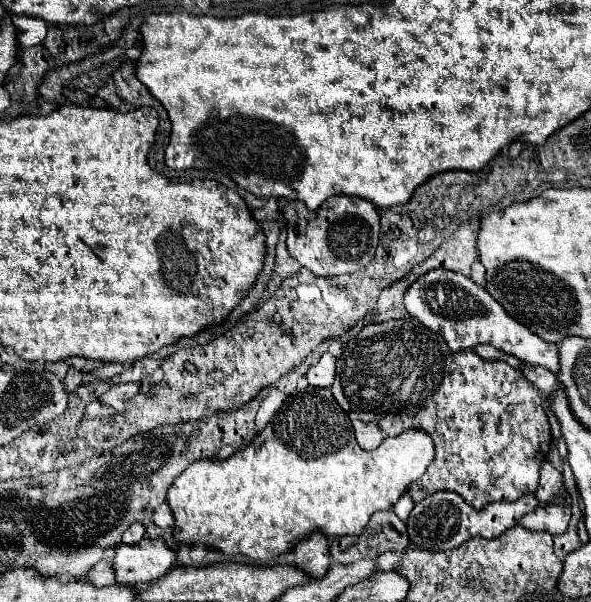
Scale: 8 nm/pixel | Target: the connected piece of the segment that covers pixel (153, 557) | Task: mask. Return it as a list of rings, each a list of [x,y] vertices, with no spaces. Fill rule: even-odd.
[[[142,539],[136,545],[120,545],[112,565],[118,583],[148,583],[160,579],[176,565],[176,551],[164,539]]]

